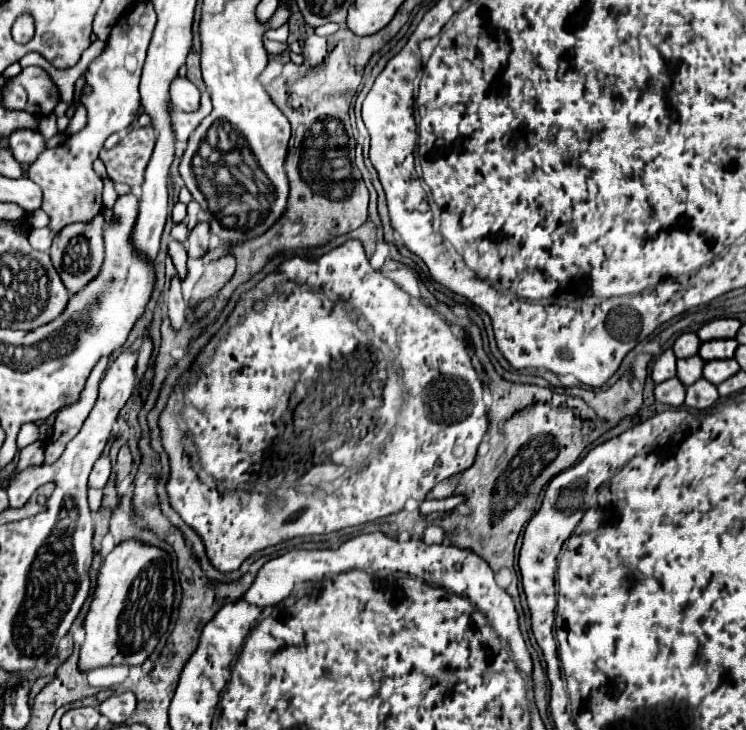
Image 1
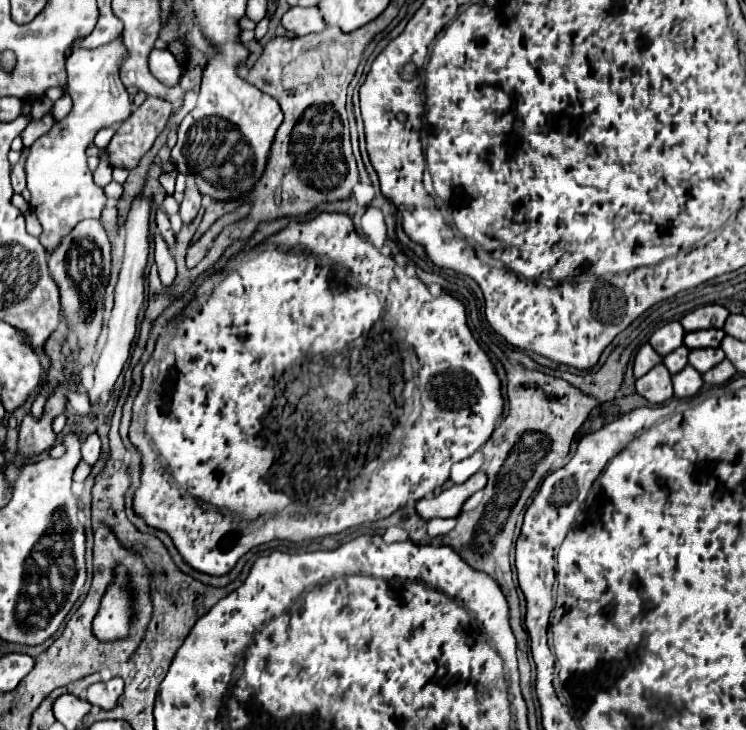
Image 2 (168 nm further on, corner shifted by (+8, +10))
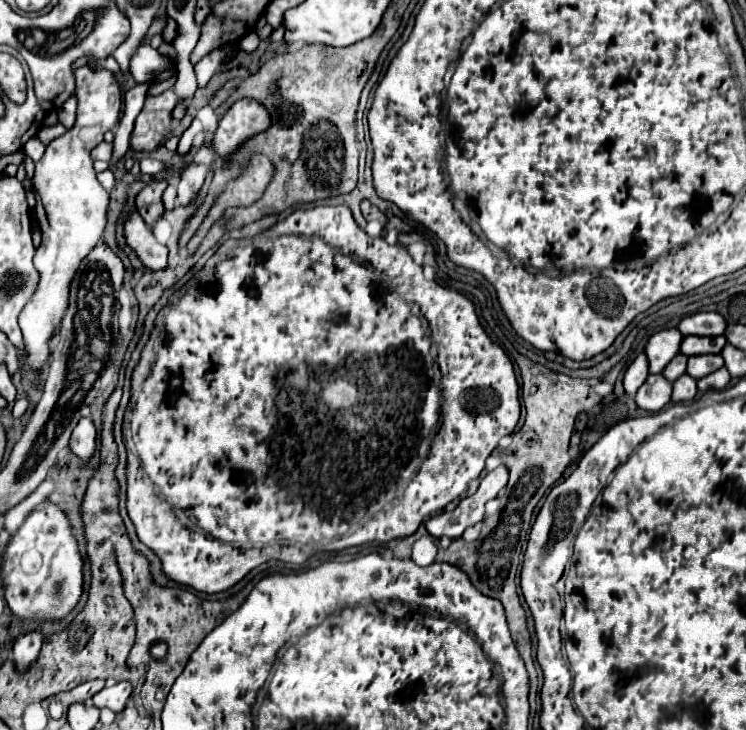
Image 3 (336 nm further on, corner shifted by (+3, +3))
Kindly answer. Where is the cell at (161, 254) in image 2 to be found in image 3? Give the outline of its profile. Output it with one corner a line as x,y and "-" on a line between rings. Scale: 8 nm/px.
133,213
127,221
125,221
125,237
127,243
137,251
139,259
143,261
143,265
151,271
163,271
167,269
167,259
169,259
169,251
165,245
161,245
153,231
147,227
147,223
143,221
141,215

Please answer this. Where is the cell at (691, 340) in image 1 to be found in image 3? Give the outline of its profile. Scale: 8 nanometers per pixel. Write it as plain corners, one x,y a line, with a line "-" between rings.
677,329
659,331
647,341
645,353
649,357
651,373
661,373
669,365
669,359
673,359
679,353
681,341
683,341
683,335

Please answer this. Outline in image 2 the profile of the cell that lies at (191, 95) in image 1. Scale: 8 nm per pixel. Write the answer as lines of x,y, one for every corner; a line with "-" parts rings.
152,48
148,56
148,68
152,76
156,76
166,86
176,86
180,82
180,72
182,72
180,64
168,50

